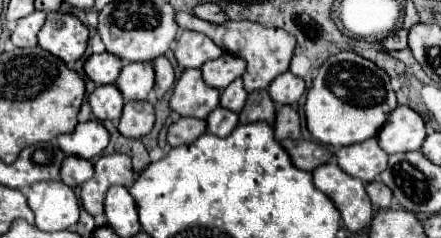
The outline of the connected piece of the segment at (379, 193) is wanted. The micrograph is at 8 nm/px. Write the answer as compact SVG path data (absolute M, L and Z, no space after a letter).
M381 180L369 182L369 184L365 186L365 190L367 190L367 194L369 194L369 198L371 198L371 202L373 202L375 206L379 206L379 208L389 208L393 194L391 194L391 190L389 190Z

